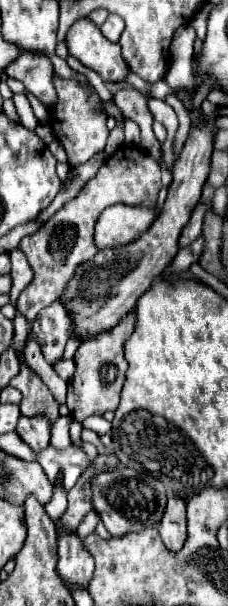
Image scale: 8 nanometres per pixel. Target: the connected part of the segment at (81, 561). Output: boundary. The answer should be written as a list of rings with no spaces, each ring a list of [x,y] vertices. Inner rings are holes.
[[[61,532],[59,536],[57,572],[67,586],[87,586],[93,576],[93,556],[75,532]]]

